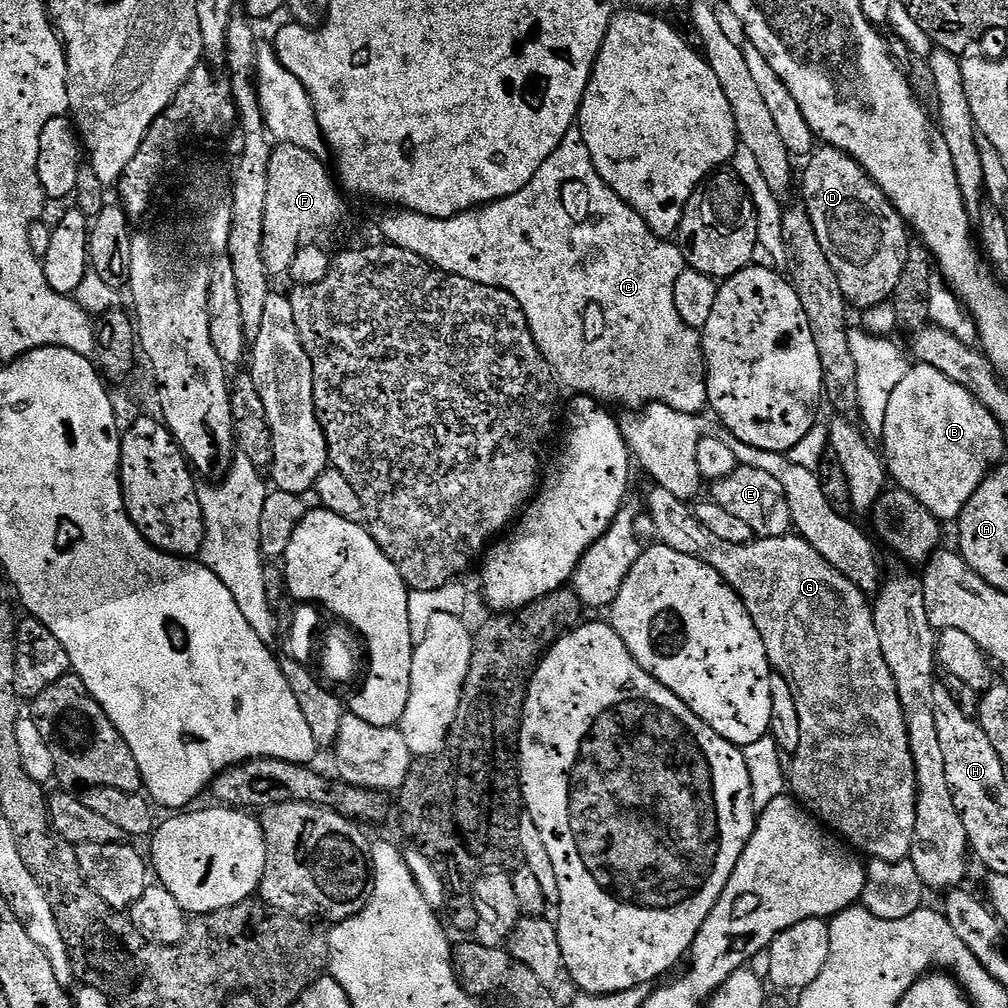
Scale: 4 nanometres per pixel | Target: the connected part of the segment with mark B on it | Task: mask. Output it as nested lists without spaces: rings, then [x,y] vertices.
[[[916,364],[909,367],[906,378],[902,378],[902,382],[898,382],[898,387],[894,389],[894,394],[890,394],[882,443],[882,455],[895,487],[918,498],[918,502],[922,502],[922,506],[926,506],[926,510],[930,510],[930,514],[934,514],[937,520],[956,522],[984,477],[1005,459],[1006,437],[994,414],[983,408],[969,392],[962,390],[958,382],[950,382],[950,378],[934,370],[934,366]]]

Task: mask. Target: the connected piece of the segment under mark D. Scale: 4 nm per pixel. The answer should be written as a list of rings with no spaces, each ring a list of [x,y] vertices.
[[[820,146],[813,151],[812,155],[807,157],[804,168],[804,200],[810,222],[814,222],[814,230],[818,230],[818,242],[822,242],[822,251],[826,258],[830,258],[830,266],[834,266],[834,274],[838,274],[838,286],[842,286],[842,294],[845,300],[853,309],[856,308],[876,308],[879,304],[887,305],[891,301],[894,290],[898,286],[898,278],[902,278],[902,266],[906,266],[906,254],[910,243],[910,229],[900,217],[900,211],[895,208],[887,194],[878,187],[873,180],[866,174],[866,170],[853,156],[847,156],[842,150]]]

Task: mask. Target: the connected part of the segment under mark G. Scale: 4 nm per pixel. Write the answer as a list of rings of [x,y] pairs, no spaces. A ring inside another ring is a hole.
[[[658,487],[651,489],[648,496],[648,512],[652,515],[652,524],[656,527],[655,539],[659,543],[670,546],[670,550],[678,550],[678,554],[690,554],[690,558],[698,558],[698,562],[707,562],[744,600],[750,618],[754,618],[754,626],[758,626],[758,634],[762,634],[762,642],[766,646],[768,661],[779,676],[789,683],[793,691],[794,702],[797,703],[801,741],[798,750],[790,756],[790,792],[802,805],[805,812],[819,818],[837,837],[843,838],[857,853],[874,860],[885,860],[893,864],[899,860],[907,860],[912,854],[914,842],[914,826],[916,825],[916,771],[914,758],[906,756],[906,748],[910,748],[910,738],[906,730],[906,718],[902,710],[902,702],[898,702],[898,690],[894,686],[894,674],[890,674],[890,666],[886,666],[886,658],[882,656],[882,642],[878,642],[878,630],[874,626],[872,604],[861,588],[854,586],[850,578],[846,578],[810,542],[806,542],[799,534],[787,536],[769,536],[756,538],[751,543],[735,545],[722,542],[721,538],[712,534],[702,526],[702,522],[693,516],[693,509],[687,503],[670,494],[670,490]]]

